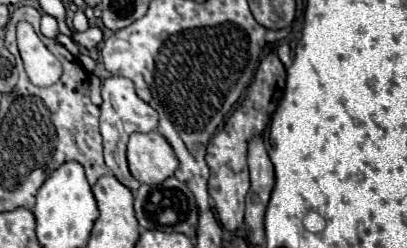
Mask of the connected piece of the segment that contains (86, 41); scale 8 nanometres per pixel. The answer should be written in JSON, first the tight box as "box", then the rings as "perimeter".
{"box":[73,25,103,49],"perimeter":[[[93,25],[93,27],[89,27],[85,33],[75,33],[73,39],[75,39],[81,47],[91,49],[91,47],[101,45],[101,41],[103,41],[103,29],[97,27],[97,25]]]}

